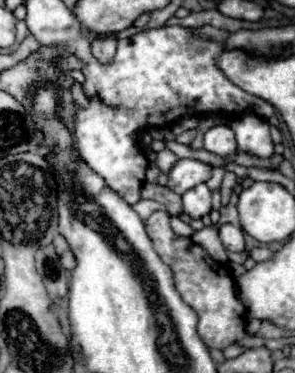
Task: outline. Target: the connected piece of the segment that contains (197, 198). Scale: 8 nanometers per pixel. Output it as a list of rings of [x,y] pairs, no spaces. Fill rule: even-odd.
[[[206,183],[196,185],[194,189],[186,191],[182,195],[182,203],[184,203],[184,213],[188,213],[190,217],[200,219],[202,215],[210,213],[210,189]]]

